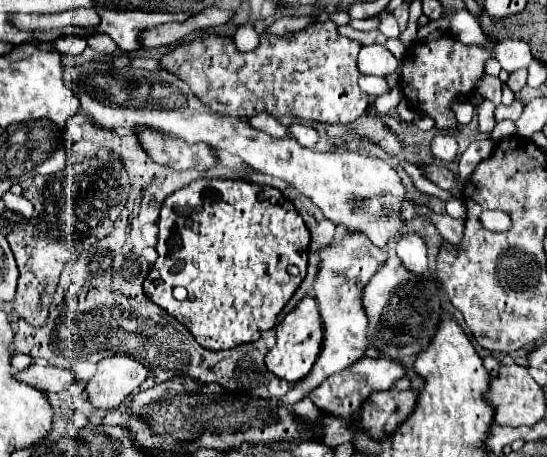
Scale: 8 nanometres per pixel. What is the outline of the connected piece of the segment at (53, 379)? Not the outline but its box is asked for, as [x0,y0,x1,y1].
[17,365,73,393]

